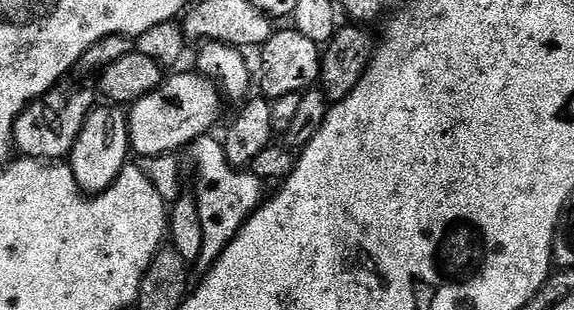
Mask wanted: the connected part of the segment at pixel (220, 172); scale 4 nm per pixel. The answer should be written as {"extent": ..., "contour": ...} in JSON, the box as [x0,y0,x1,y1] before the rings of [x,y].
{"extent":[191,135,266,270],"contour":[[[213,135],[201,137],[191,146],[193,161],[197,164],[197,200],[199,218],[203,225],[203,247],[196,264],[202,270],[212,269],[213,264],[223,255],[223,251],[235,239],[235,235],[251,219],[251,215],[260,209],[266,200],[266,182],[259,179],[252,171],[245,167],[232,165],[225,154],[225,146]]]}

